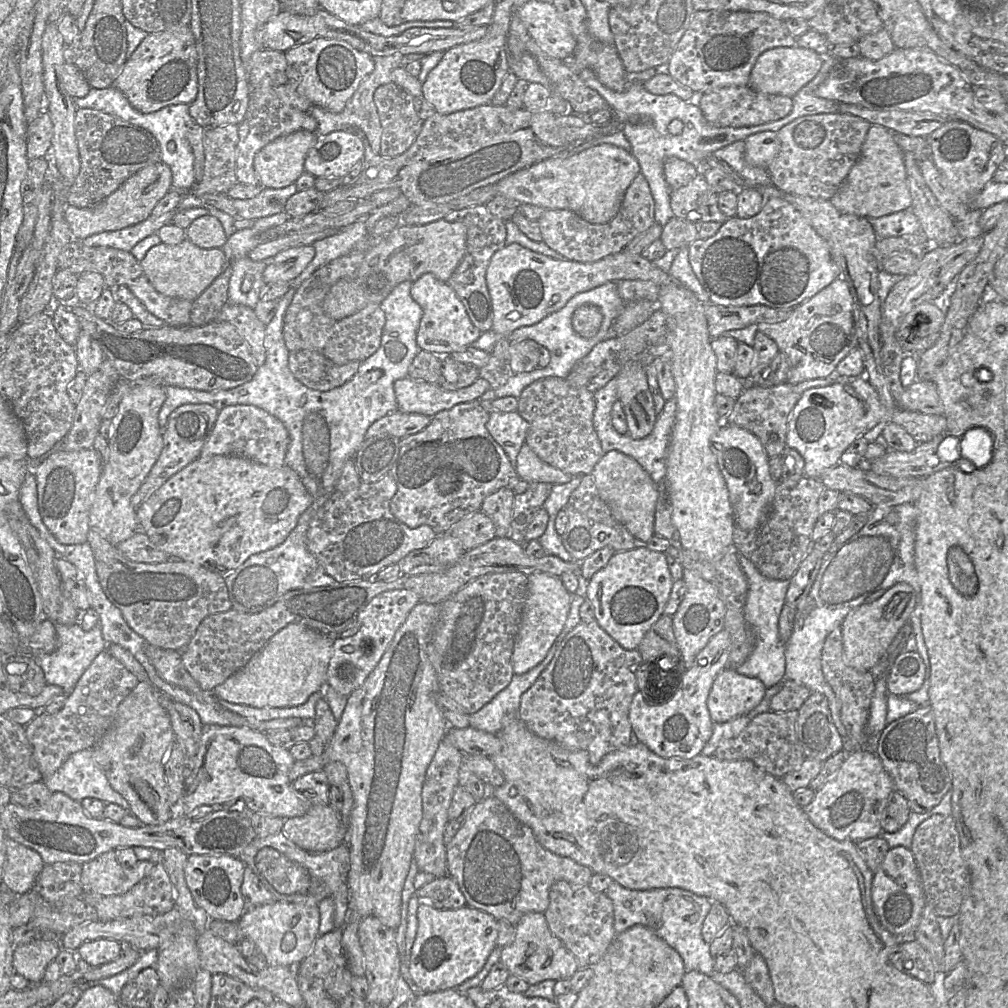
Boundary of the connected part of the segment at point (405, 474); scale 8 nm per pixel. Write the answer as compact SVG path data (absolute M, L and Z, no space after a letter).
M474 400L457 404L431 417L428 426L401 439L398 458L390 470L397 491L390 501L392 514L410 528L430 526L436 534L450 532L451 527L463 517L480 510L483 500L503 487L514 489L520 478L503 448L493 439L486 423L491 410Z

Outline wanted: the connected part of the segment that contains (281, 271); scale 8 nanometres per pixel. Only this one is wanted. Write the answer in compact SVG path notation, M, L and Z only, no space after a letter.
M313 245L289 248L272 257L263 272L268 283L289 283L298 277L315 256Z

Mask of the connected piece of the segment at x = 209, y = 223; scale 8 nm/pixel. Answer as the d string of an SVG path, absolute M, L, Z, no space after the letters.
M212 215L195 219L187 228L186 237L196 246L205 249L222 249L228 239L222 224Z

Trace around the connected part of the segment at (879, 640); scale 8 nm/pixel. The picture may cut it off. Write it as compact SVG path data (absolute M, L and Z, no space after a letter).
M899 583L887 589L877 600L852 609L842 623L845 663L858 671L869 671L887 653L899 630L909 622L915 605L916 596L912 586Z

